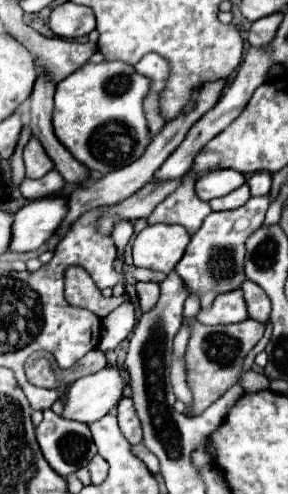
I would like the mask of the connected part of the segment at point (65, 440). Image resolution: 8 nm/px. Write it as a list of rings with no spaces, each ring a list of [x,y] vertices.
[[[44,410],[44,420],[36,428],[36,440],[44,452],[44,458],[60,476],[68,476],[78,468],[84,468],[96,454],[96,446],[88,424],[66,420],[62,416],[56,416],[52,410]]]

